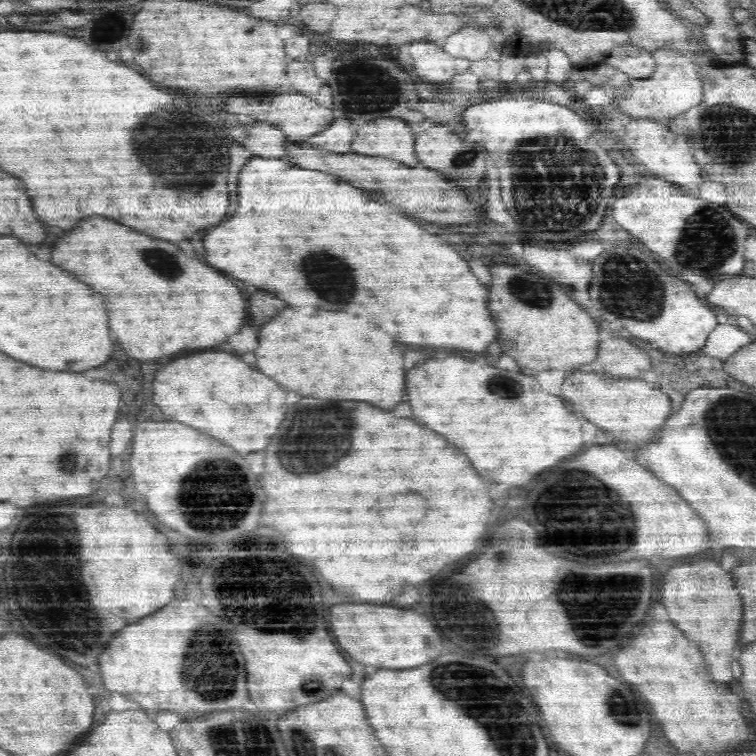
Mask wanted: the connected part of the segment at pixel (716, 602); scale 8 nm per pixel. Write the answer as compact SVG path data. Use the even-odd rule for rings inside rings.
M716 562L676 564L672 570L666 570L665 576L662 604L668 612L670 622L676 628L680 628L690 642L694 642L700 648L702 658L714 680L726 690L734 690L736 678L732 672L732 654L740 644L744 604L740 600L741 596L738 596L736 590L732 588L730 576Z

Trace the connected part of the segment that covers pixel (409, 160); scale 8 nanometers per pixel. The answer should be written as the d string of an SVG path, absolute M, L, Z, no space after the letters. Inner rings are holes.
M374 120L353 133L352 152L360 156L382 156L408 168L418 164L410 126L402 120Z

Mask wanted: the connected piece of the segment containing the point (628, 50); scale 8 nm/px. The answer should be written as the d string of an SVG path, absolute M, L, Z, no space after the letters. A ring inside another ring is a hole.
M632 42L611 48L605 62L636 79L648 78L655 69L655 60L652 60L651 53L637 50Z

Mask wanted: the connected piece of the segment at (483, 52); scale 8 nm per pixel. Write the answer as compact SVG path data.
M470 25L462 26L458 32L451 32L450 36L441 40L440 47L453 58L482 60L493 52L490 34L484 30L485 28L470 28Z

